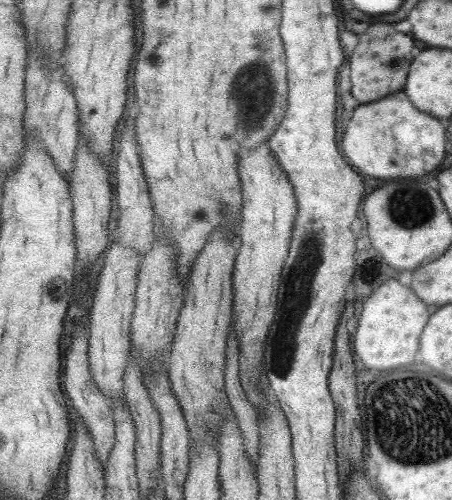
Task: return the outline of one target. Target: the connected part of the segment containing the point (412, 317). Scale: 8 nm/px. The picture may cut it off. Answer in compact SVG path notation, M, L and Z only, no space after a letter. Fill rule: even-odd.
M388 280L380 284L364 302L362 314L352 340L352 350L366 368L388 370L396 366L406 366L414 360L418 350L418 336L428 320L424 302L420 302L410 288L400 286L402 282Z

